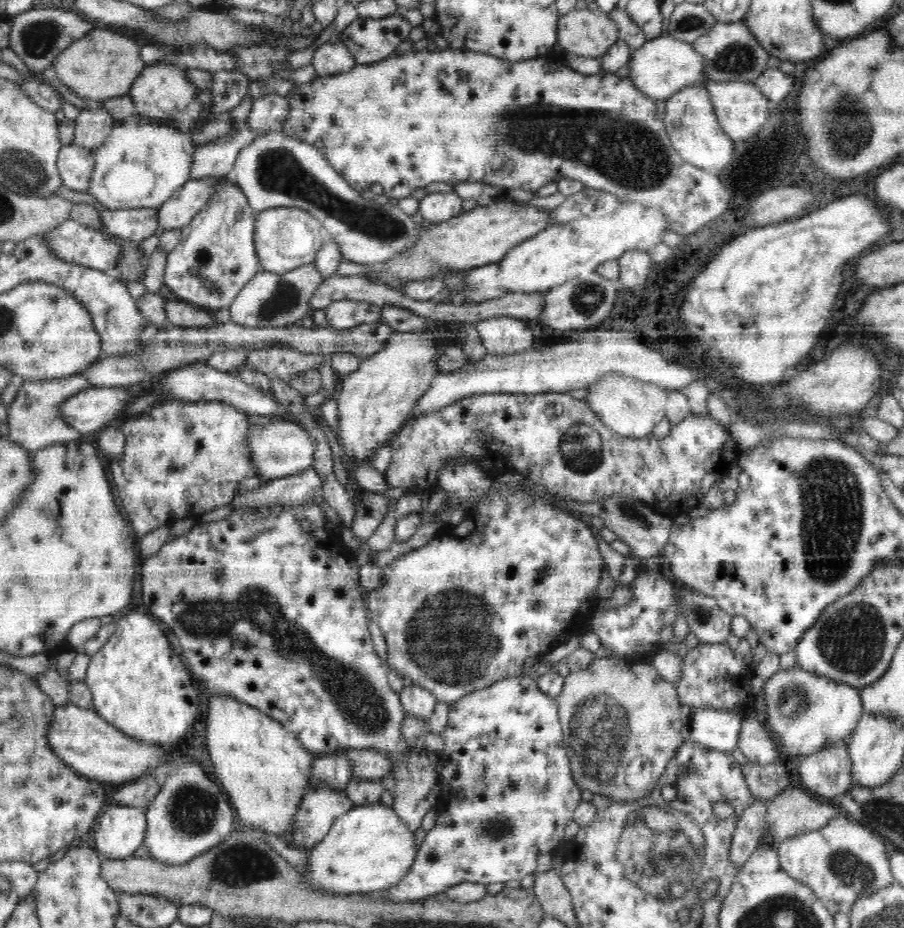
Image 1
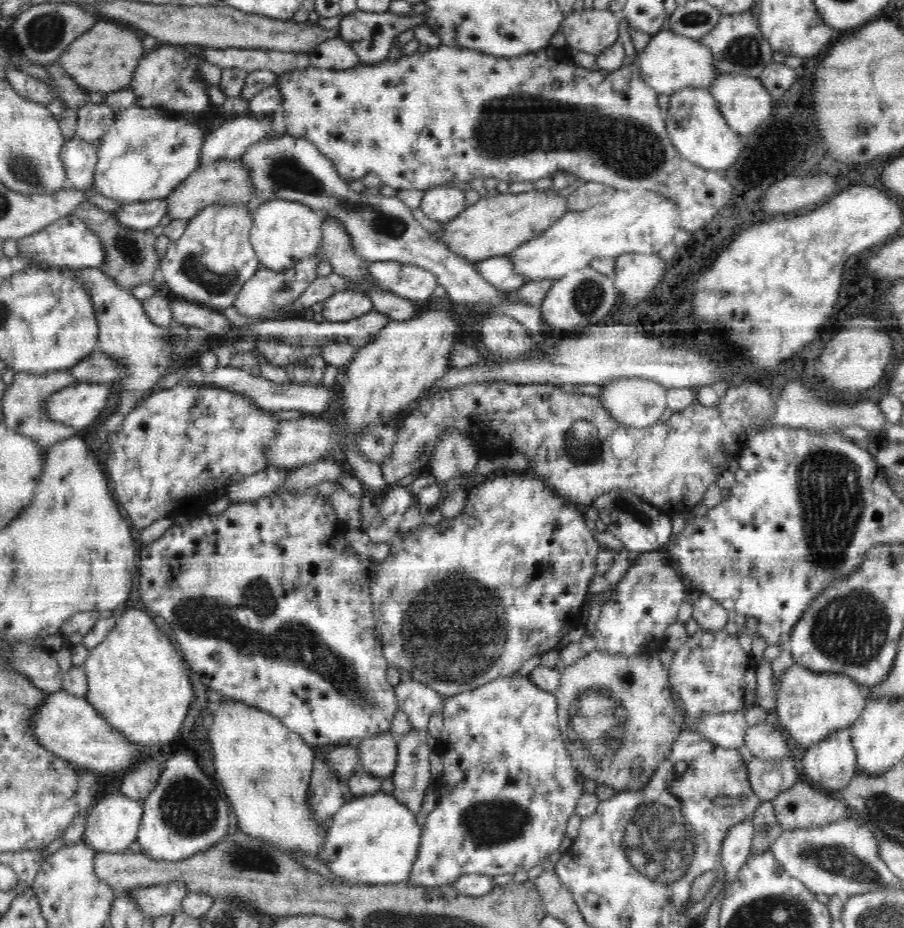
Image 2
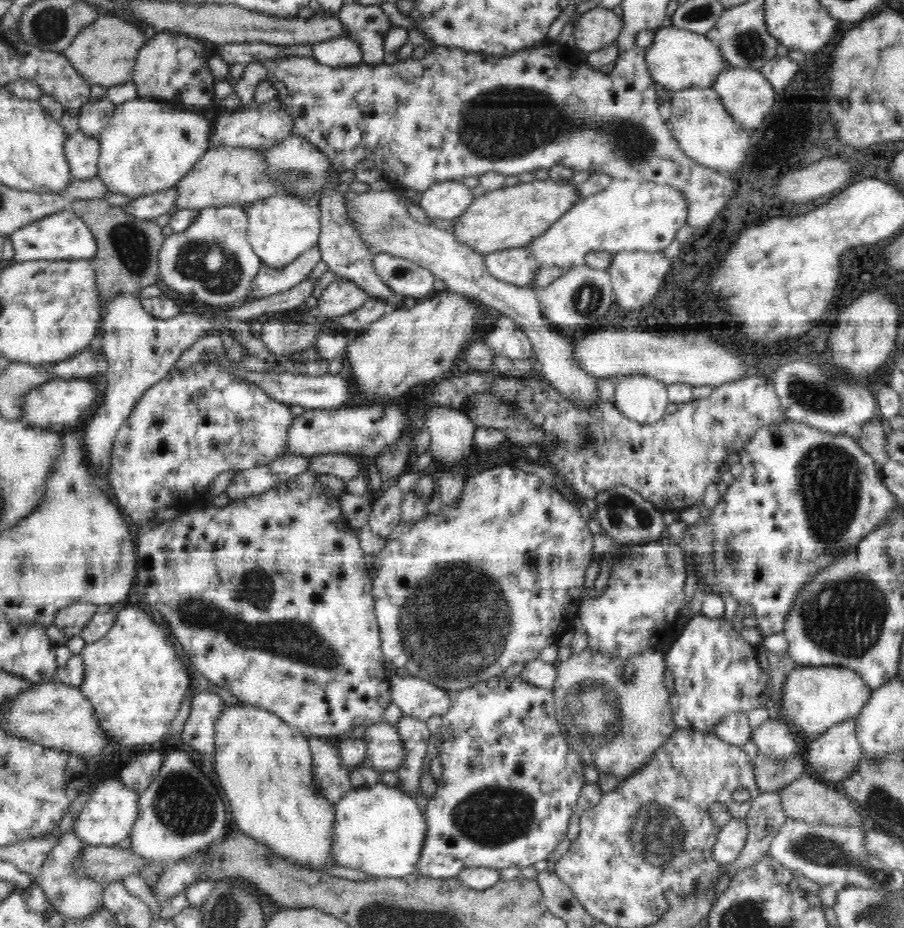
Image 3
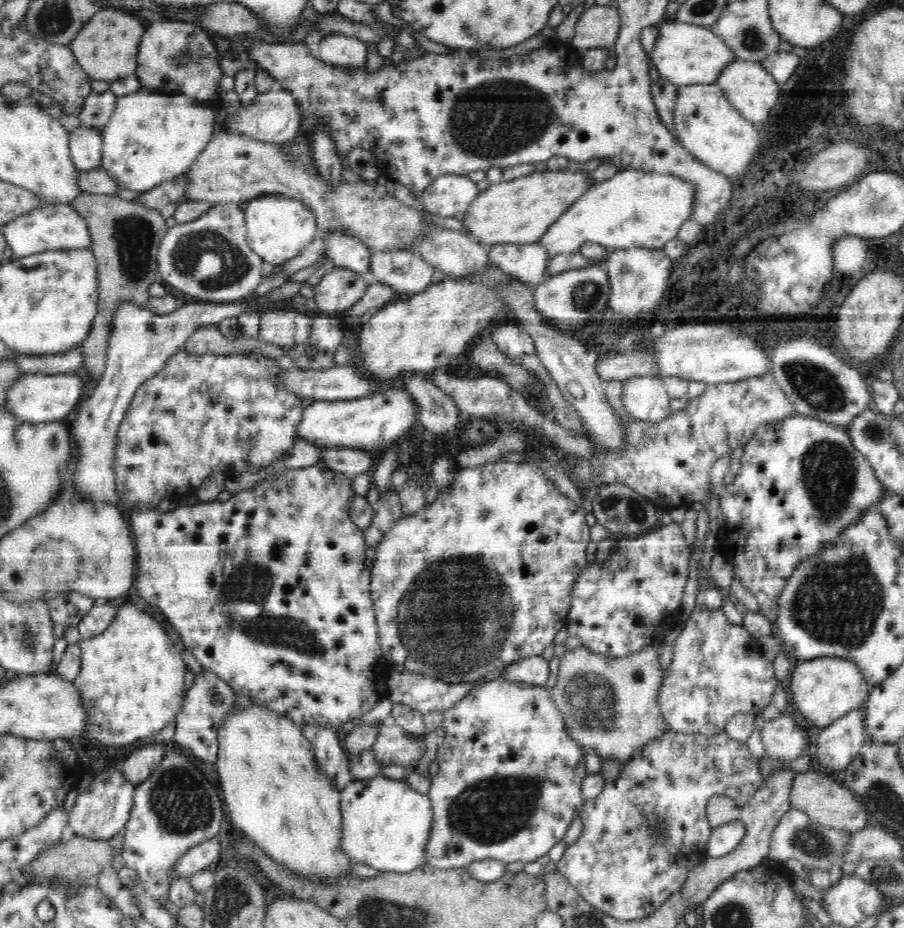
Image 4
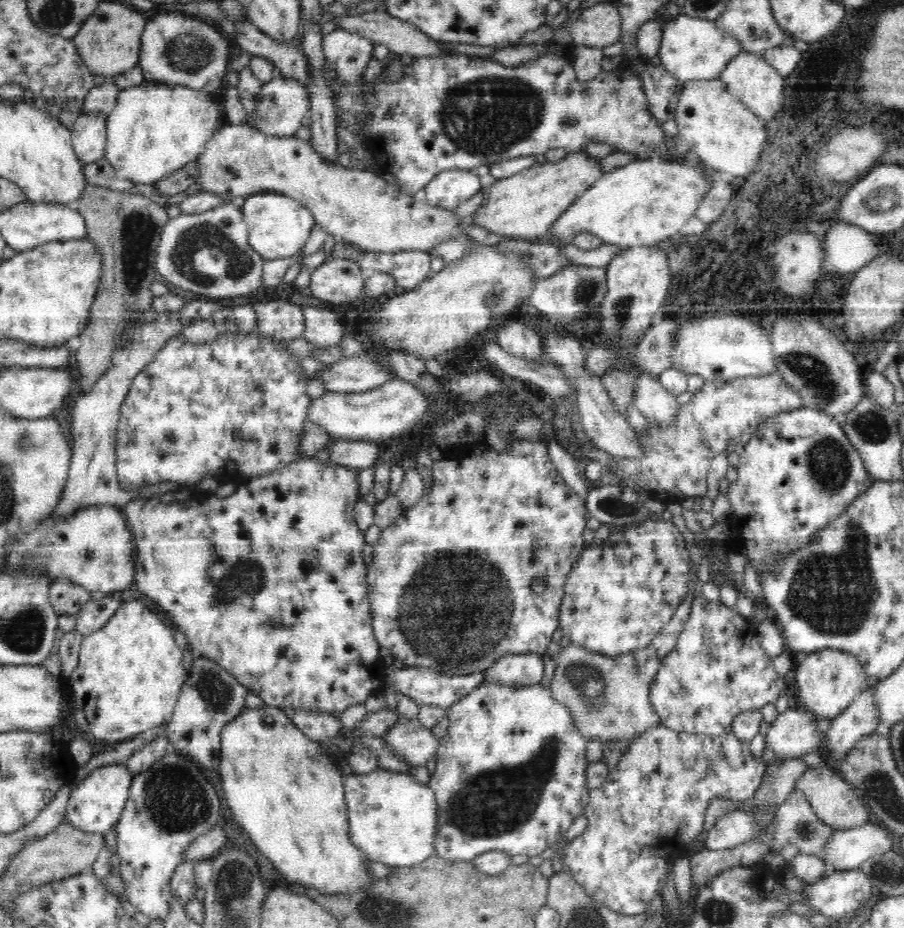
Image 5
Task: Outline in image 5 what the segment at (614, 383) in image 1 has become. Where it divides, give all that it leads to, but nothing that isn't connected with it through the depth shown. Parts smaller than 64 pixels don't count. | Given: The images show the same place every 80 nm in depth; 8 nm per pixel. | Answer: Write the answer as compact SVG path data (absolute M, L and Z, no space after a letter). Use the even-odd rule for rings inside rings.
M652 375L642 376L638 378L638 384L635 389L635 400L633 401L633 407L636 407L648 420L664 424L674 424L676 420L676 414L681 407L676 402L677 396L667 392L663 388L663 384L657 377Z

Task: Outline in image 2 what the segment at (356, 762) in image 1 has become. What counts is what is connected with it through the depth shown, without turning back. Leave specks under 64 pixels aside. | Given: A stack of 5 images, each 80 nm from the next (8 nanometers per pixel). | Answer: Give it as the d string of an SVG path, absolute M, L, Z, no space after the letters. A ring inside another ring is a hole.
M382 732L358 742L362 772L383 780L392 777L398 761L398 739L391 732Z

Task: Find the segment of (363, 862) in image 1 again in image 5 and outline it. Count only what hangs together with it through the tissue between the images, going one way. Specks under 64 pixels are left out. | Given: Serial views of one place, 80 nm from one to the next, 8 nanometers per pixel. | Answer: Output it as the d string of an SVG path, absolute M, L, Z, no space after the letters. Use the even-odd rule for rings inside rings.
M379 767L378 770L370 772L370 774L350 774L350 776L345 776L344 789L348 808L348 835L354 841L354 845L362 849L362 854L367 859L372 862L380 862L380 864L385 864L391 868L408 868L408 866L416 866L419 862L434 855L434 836L436 836L436 830L438 830L438 804L434 789L430 788L430 786L418 784L410 773L394 773Z

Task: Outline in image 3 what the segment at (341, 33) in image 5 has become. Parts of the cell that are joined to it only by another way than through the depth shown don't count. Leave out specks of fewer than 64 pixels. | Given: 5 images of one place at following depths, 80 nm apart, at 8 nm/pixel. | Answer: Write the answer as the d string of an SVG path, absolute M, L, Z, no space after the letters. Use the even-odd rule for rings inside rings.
M336 37L313 45L313 56L318 63L331 67L355 67L363 62L362 50L350 37Z

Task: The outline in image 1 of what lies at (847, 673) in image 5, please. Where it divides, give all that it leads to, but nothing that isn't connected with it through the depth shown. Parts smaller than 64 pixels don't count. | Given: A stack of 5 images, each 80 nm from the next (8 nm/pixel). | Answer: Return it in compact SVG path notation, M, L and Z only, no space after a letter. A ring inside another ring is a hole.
M798 665L793 667L791 670L780 669L778 672L775 672L766 682L765 682L765 707L767 718L764 720L769 722L770 726L766 726L769 730L770 736L776 741L776 744L780 747L781 752L788 758L792 756L806 758L810 754L816 754L820 752L822 748L828 748L832 744L847 744L850 740L850 736L854 732L854 728L857 728L858 721L864 713L864 705L862 705L862 697L860 697L860 689L851 687L850 684L842 683L842 681L834 681L828 677L815 675L810 673Z

